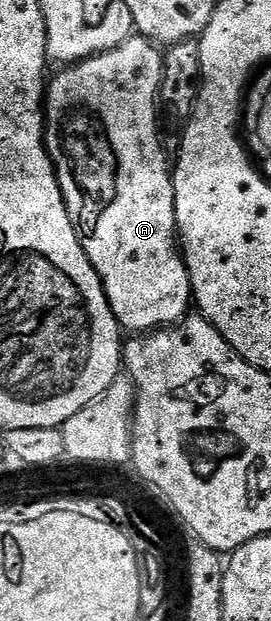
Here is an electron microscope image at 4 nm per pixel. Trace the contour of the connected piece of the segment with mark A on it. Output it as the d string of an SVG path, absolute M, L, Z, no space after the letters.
M131 37L123 45L119 45L115 49L110 51L104 51L102 55L92 55L89 59L82 59L80 63L74 63L72 65L65 65L60 68L61 71L57 76L50 78L47 83L47 90L45 92L45 147L49 151L50 157L53 159L53 168L57 170L57 180L61 186L61 192L65 198L65 207L69 210L69 215L73 218L73 222L77 228L78 235L81 236L81 244L83 249L87 253L87 257L91 261L91 265L95 269L95 273L99 273L101 278L101 284L103 289L107 293L107 301L111 305L111 309L115 313L118 323L121 324L122 328L129 333L148 333L158 329L164 329L166 327L174 326L181 322L185 318L187 312L191 307L191 300L193 298L193 286L189 280L189 270L185 264L185 257L181 254L179 246L179 236L177 233L177 222L175 221L175 189L173 188L173 172L171 170L171 159L165 156L165 147L161 144L161 135L157 132L157 123L159 124L159 100L157 94L161 88L161 78L165 72L165 56L162 48L158 44L150 43L149 40L140 37Z

